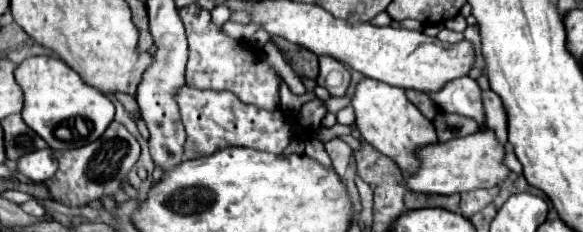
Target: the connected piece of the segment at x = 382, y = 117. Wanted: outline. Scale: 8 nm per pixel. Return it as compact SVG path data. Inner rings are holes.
M364 79L358 83L356 93L352 97L352 107L356 111L356 125L362 137L380 153L390 157L402 171L416 171L420 167L420 159L416 149L438 143L432 121L428 121L404 95L404 89L392 87L374 79Z

